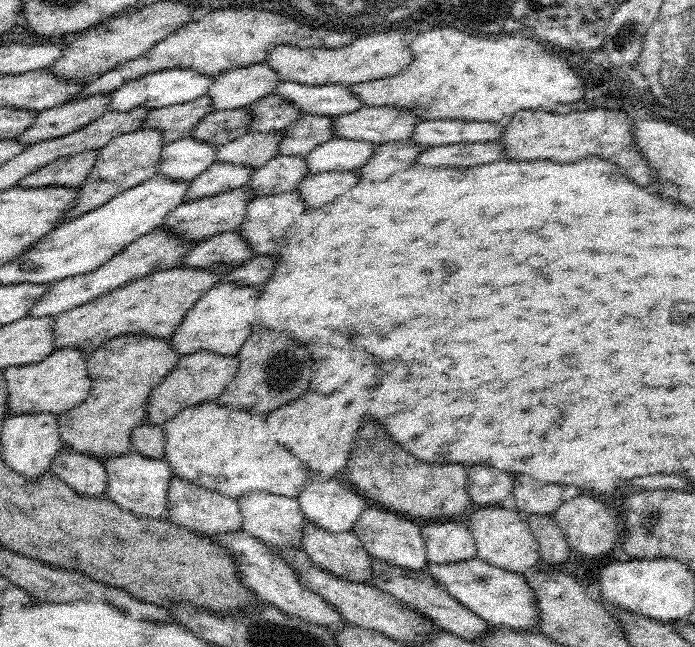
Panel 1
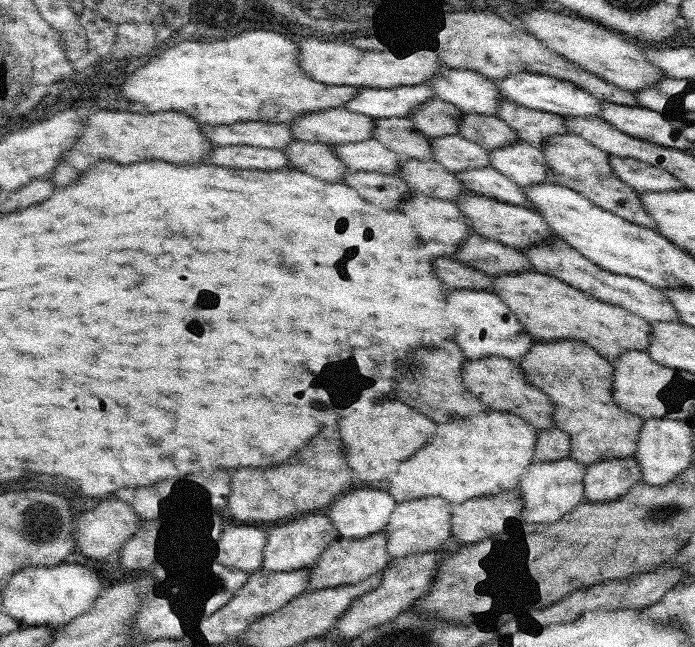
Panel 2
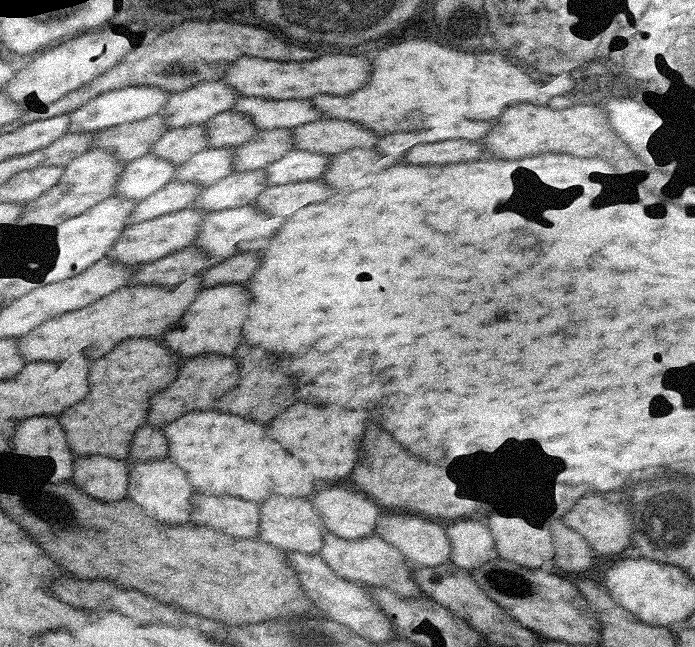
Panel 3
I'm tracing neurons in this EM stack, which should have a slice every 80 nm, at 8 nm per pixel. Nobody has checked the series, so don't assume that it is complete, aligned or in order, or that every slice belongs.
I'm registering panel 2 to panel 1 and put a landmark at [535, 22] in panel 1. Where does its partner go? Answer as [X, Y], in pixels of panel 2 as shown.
[159, 22]

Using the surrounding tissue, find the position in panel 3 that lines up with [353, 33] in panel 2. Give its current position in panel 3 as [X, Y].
[329, 41]

